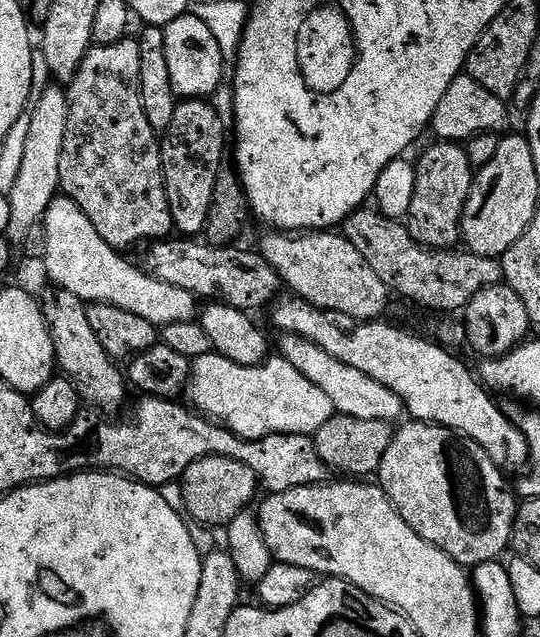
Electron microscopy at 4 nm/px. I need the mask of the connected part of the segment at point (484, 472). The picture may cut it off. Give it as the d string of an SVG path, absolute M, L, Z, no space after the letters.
M414 421L394 434L388 451L384 451L384 459L376 474L377 484L382 486L390 502L396 507L398 514L432 547L440 547L448 556L463 567L475 567L489 561L497 561L505 549L511 548L510 540L516 523L516 515L520 504L515 490L505 481L503 470L499 469L472 439L453 433L439 425L427 425L425 421Z

